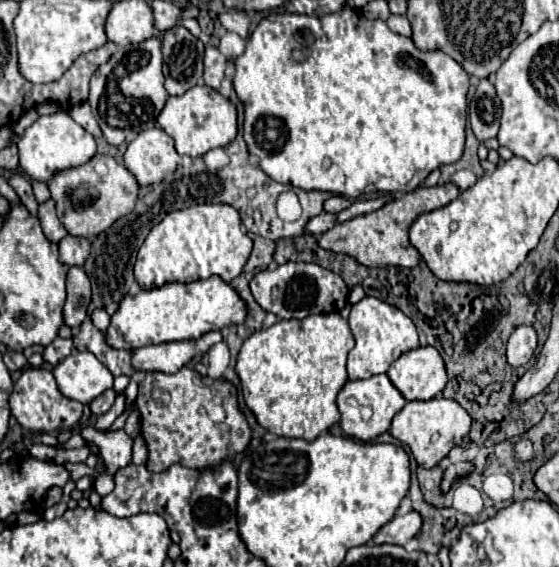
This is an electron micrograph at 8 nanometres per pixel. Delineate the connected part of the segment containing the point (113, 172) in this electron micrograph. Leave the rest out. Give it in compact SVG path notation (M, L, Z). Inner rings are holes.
M96 153L86 165L54 173L54 177L48 181L48 189L56 203L58 219L66 231L74 237L86 239L92 239L126 213L132 213L138 195L138 183L134 175L124 165L118 165L110 155L100 153Z

